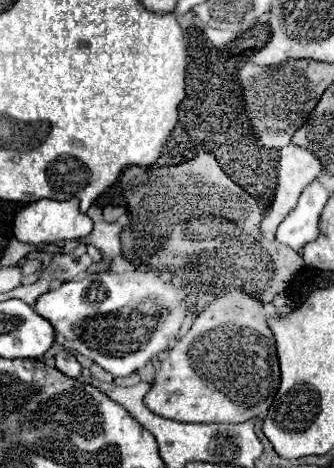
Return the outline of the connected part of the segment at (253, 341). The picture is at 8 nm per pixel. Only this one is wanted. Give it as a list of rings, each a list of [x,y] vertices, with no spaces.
[[[226,289],[224,293],[218,293],[206,309],[202,309],[200,317],[194,321],[194,327],[162,361],[152,389],[144,397],[146,407],[160,417],[188,423],[244,423],[256,417],[262,419],[274,401],[280,383],[274,335],[264,321],[274,311],[276,309],[272,305],[264,305],[256,297],[248,297],[244,289]]]

